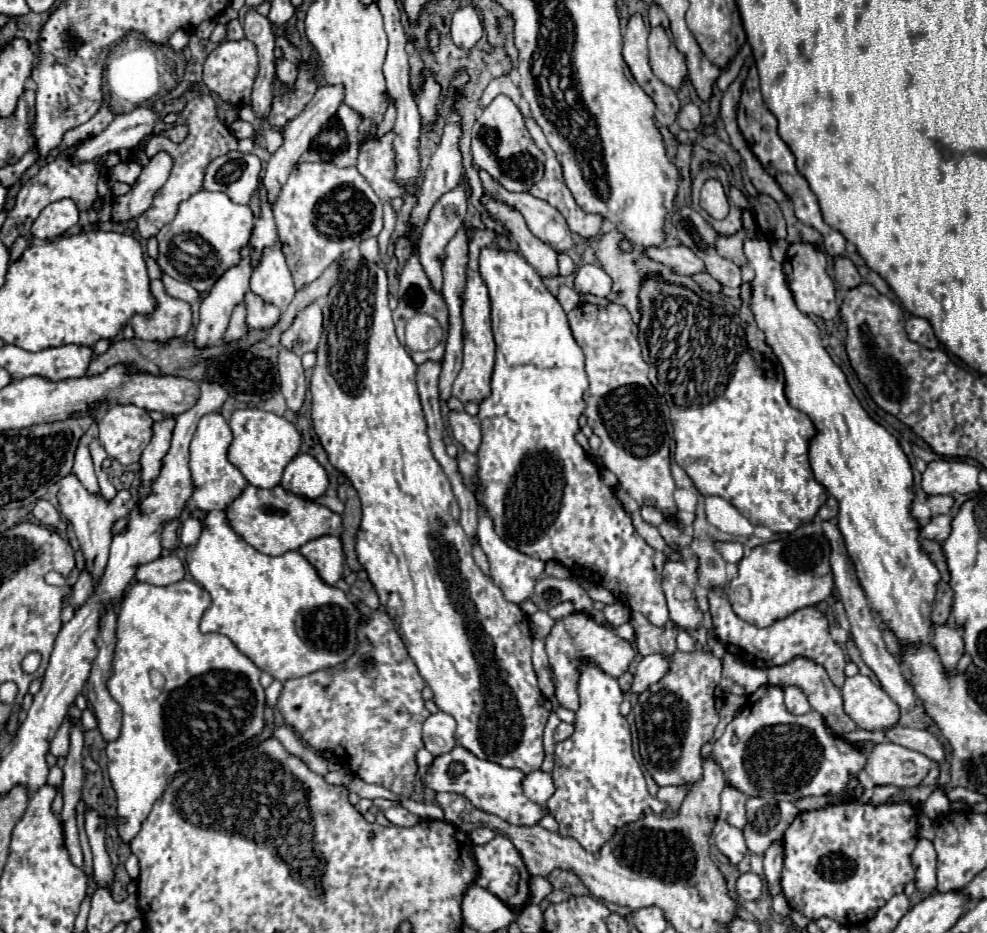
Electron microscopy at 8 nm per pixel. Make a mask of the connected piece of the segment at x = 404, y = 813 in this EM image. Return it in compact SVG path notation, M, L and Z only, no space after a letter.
M390 807L390 809L384 811L384 815L386 815L388 821L392 821L398 827L412 827L412 825L420 823L420 817L414 815L414 813L410 813L404 807Z

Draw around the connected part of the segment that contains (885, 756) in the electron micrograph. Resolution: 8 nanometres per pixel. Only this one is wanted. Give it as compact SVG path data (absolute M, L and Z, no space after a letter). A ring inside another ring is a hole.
M884 741L874 745L868 755L866 773L874 785L896 785L896 787L916 787L928 775L932 761L912 749Z

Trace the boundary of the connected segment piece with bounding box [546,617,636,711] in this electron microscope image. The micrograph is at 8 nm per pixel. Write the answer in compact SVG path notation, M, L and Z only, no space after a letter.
M566 617L566 619L556 621L550 637L546 639L546 651L548 651L550 667L554 673L556 699L560 701L560 707L570 709L570 711L576 711L580 707L578 691L576 691L578 659L592 659L605 673L619 678L628 670L630 661L636 655L636 649L628 641L618 639L610 629L600 627L592 617Z

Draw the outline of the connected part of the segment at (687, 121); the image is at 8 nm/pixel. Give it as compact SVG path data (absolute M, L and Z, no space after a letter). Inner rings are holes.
M688 103L688 105L684 105L680 109L680 113L678 113L678 127L680 129L686 129L686 131L692 131L692 129L700 129L702 127L702 115L700 115L698 105Z

